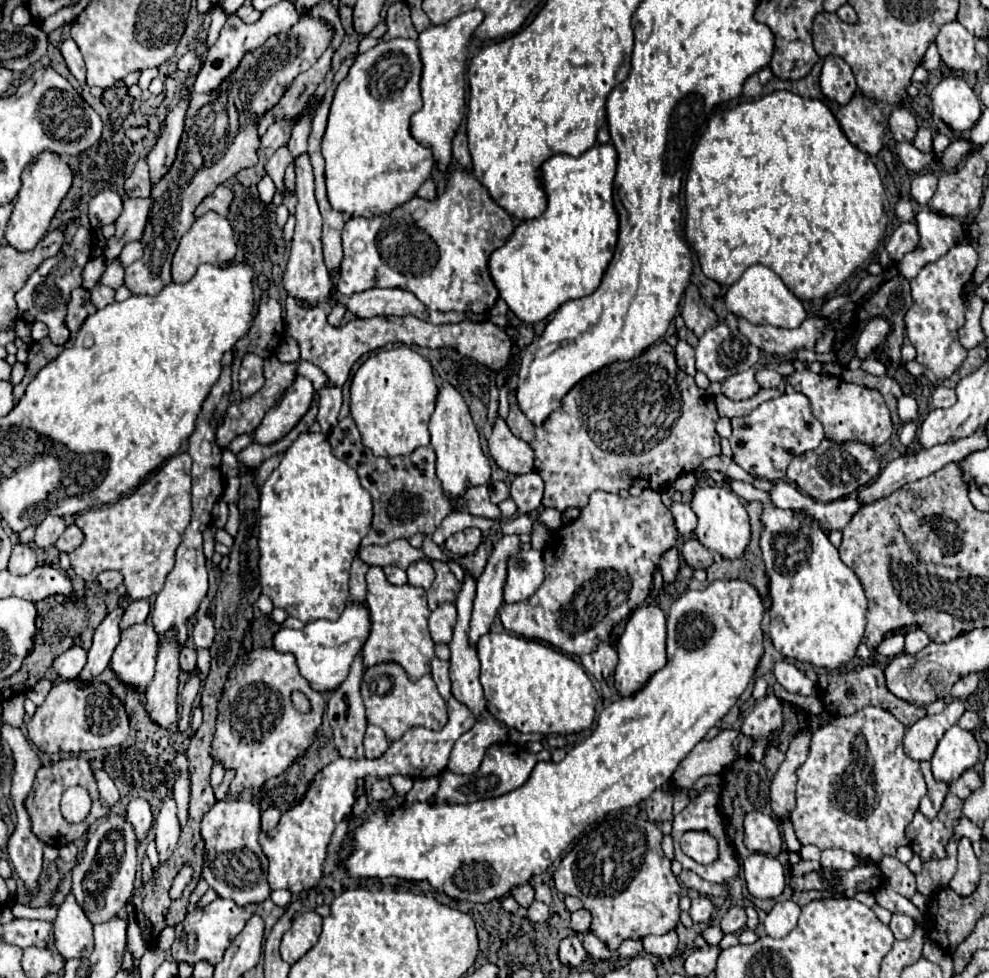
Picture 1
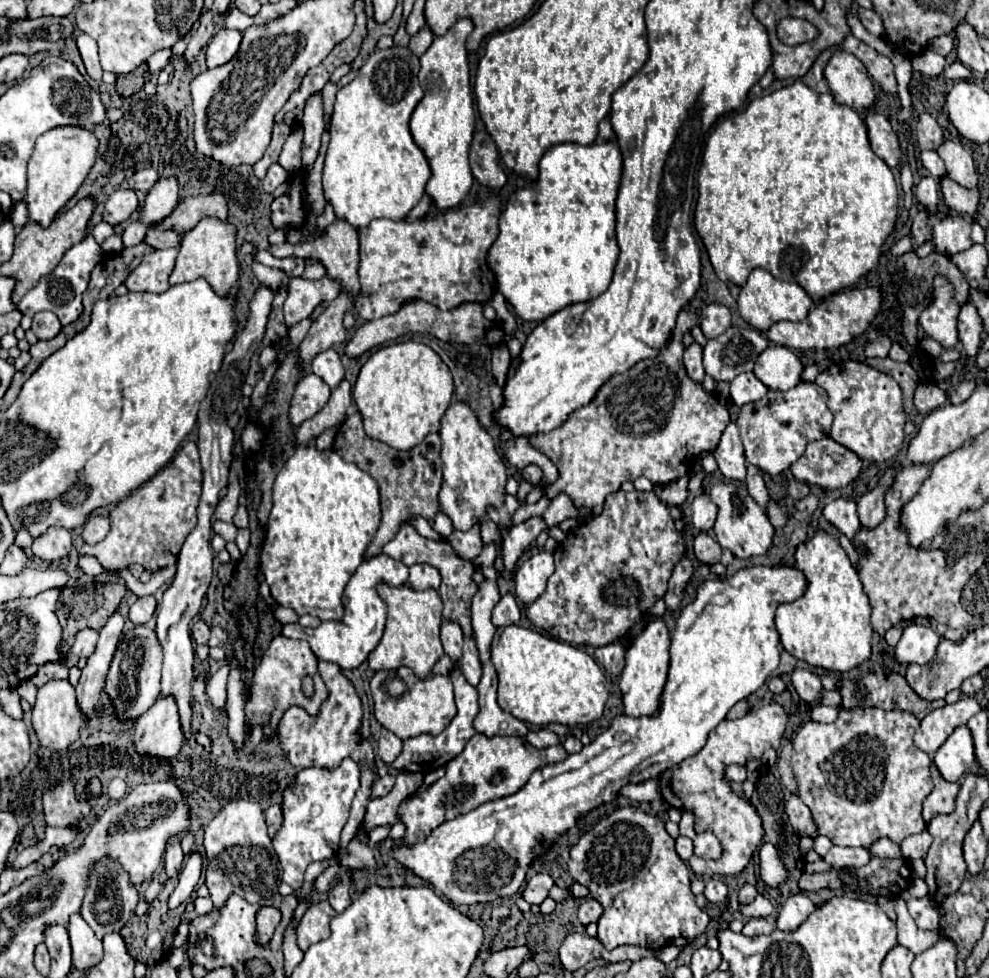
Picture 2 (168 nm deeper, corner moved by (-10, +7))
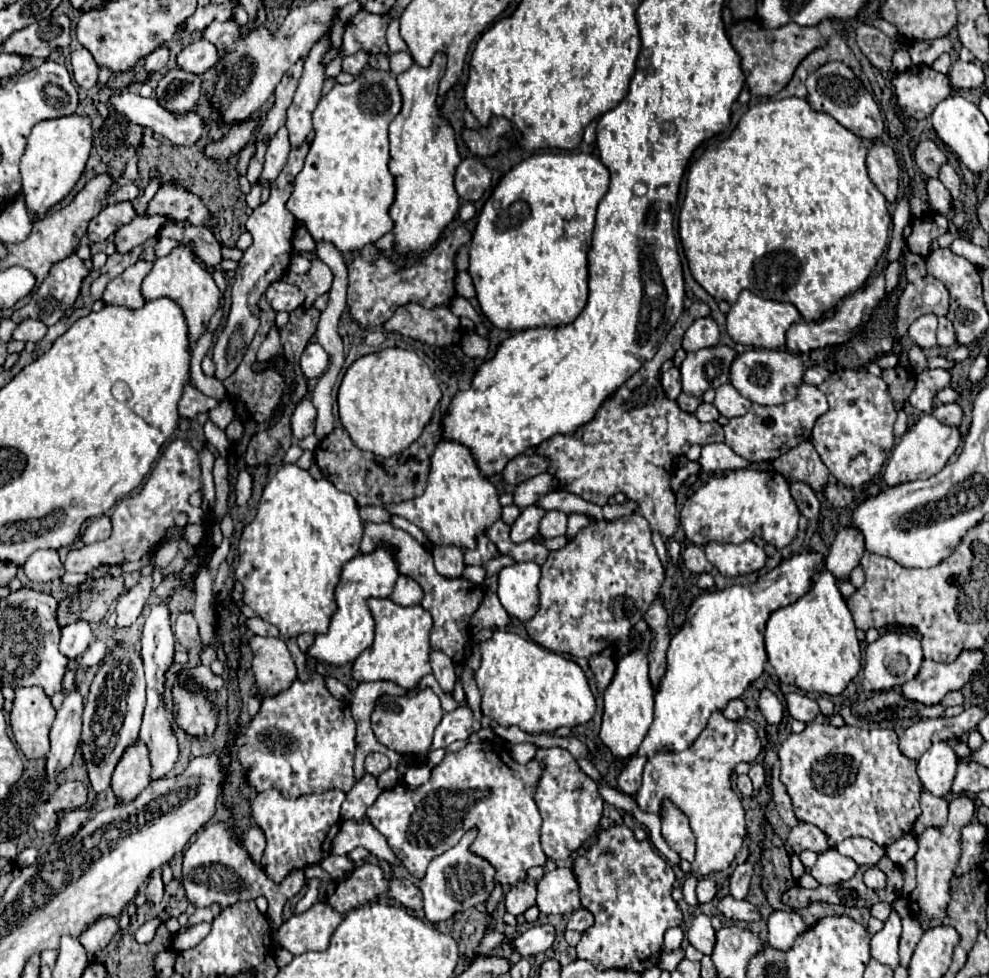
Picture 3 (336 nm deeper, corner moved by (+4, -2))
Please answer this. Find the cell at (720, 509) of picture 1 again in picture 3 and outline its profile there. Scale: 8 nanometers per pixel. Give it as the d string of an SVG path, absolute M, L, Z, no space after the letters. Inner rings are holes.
M747 540L743 544L705 544L705 554L709 562L727 578L757 572L765 566L767 554L755 542Z

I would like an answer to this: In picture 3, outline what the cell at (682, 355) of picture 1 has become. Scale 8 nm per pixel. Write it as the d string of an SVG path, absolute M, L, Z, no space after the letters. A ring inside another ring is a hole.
M671 368L667 370L663 376L661 376L661 386L667 394L667 398L677 398L681 394L681 376L679 376L679 370L677 368Z

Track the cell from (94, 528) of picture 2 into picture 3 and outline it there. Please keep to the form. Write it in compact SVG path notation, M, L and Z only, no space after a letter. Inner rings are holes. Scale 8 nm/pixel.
M99 516L99 518L89 522L89 526L87 526L87 530L85 530L81 540L85 544L93 544L93 542L109 538L109 534L111 534L111 520L109 520L109 516Z

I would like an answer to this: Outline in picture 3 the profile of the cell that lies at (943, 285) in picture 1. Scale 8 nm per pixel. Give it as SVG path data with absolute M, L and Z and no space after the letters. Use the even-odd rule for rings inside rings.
M919 316L911 326L909 326L909 338L913 340L913 344L921 346L921 348L933 348L937 346L935 340L935 332L937 332L937 316Z

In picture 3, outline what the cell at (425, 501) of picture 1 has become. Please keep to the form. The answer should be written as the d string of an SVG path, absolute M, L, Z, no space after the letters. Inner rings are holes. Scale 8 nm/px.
M339 422L335 424L335 430L317 444L315 462L323 476L329 478L333 486L337 486L337 490L351 494L359 506L385 506L417 498L423 494L429 474L429 456L425 452L423 440L413 442L391 458L381 458L373 452L359 450Z

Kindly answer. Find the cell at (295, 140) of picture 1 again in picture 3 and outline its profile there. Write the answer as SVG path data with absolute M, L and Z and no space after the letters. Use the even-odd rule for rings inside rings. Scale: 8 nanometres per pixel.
M357 52L353 56L347 56L343 60L343 70L349 72L349 74L353 74L353 76L357 76L357 74L361 74L361 70L367 68L367 60L369 60L367 52Z

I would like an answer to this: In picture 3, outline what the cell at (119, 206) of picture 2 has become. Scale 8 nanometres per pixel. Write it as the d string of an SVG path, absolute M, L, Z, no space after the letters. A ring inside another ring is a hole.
M119 202L113 206L105 206L99 216L89 222L87 238L91 242L105 242L109 236L117 232L121 224L129 224L137 216L131 202Z

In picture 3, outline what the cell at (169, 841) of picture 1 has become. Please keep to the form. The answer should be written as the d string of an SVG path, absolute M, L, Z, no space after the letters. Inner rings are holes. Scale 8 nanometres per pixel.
M155 870L151 874L151 880L145 888L145 896L147 896L147 902L151 904L159 904L161 898L163 898L163 882L161 882L161 870Z

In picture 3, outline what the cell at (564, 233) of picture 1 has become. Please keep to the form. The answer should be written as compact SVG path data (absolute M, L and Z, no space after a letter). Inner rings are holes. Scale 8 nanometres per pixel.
M543 152L532 155L531 158L525 158L521 164L513 166L503 178L501 182L493 188L491 196L487 198L485 206L481 208L473 238L471 238L471 246L469 246L469 276L473 280L475 292L477 292L477 302L481 306L481 312L487 316L487 320L501 328L501 330L529 330L529 328L541 328L541 326L549 326L549 328L557 328L557 326L565 326L569 322L573 322L581 310L587 304L587 250L589 250L589 228L585 228L585 224L581 226L581 222L595 222L597 204L599 200L605 196L609 188L609 172L607 168L599 162L599 158L586 153L551 153Z

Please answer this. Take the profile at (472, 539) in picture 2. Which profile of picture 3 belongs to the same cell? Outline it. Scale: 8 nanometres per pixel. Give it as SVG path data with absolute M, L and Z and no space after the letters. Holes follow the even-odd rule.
M439 546L433 548L433 560L435 560L435 570L443 578L459 578L463 574L465 562L463 562L463 550L457 546Z

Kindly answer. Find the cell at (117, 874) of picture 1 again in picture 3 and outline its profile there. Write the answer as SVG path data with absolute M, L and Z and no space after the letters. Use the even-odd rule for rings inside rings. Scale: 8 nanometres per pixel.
M115 918L97 920L91 928L87 928L79 936L83 948L87 950L87 956L93 960L97 954L101 954L101 950L111 942L111 938L115 936L117 930L119 930L119 926L117 926L117 920Z

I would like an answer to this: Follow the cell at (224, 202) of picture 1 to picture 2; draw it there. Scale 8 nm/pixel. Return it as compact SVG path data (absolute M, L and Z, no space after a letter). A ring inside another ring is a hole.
M221 193L185 197L183 201L179 201L177 209L167 219L163 219L159 225L155 225L155 227L157 229L189 231L203 217L215 215L219 219L227 219L227 213L229 213L229 205L227 205L227 199Z

